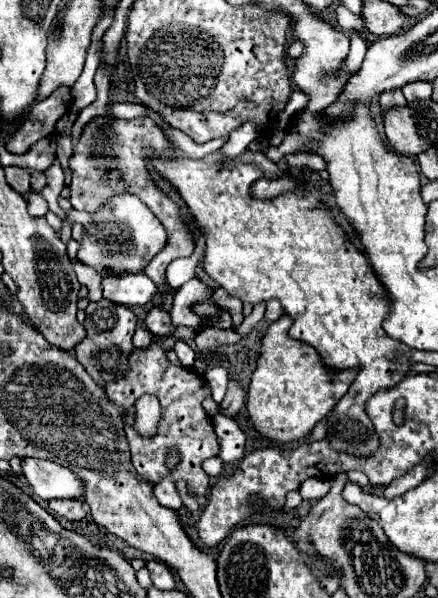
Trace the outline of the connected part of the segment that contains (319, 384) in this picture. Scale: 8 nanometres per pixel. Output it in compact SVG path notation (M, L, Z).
M281 316L269 326L247 398L247 410L255 430L283 444L303 440L313 426L341 400L359 372L359 368L341 372L329 370L313 346L289 338L287 332L291 322L293 320L289 316Z

